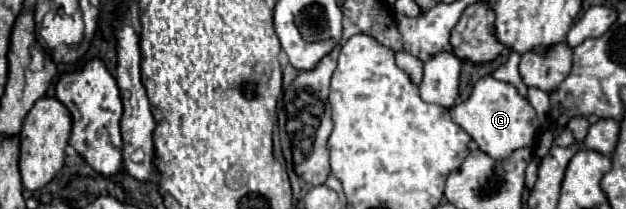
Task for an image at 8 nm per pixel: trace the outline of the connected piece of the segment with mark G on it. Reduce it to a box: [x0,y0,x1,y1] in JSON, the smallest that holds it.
[449,75,537,159]

